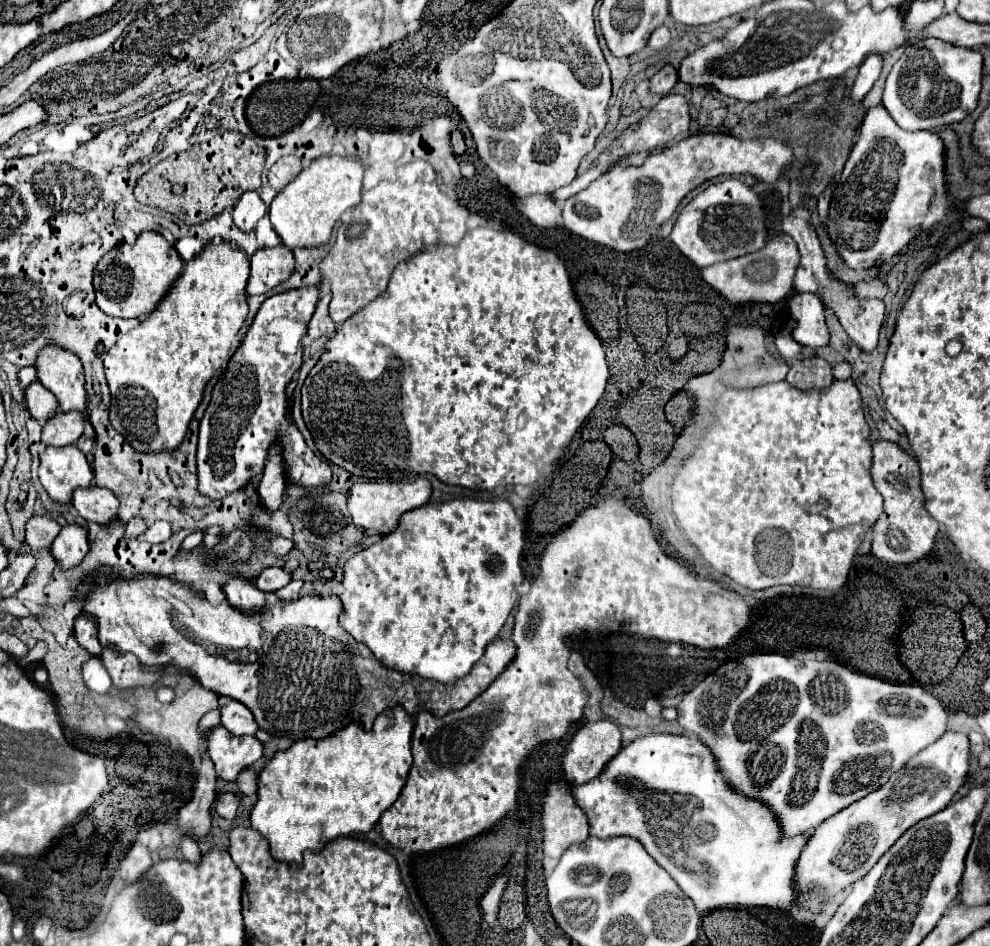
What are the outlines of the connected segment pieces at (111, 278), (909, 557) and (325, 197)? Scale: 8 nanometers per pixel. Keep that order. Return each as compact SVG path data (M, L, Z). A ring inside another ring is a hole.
M142 232L134 244L122 244L108 252L94 270L96 304L108 316L146 318L156 310L162 296L168 294L174 280L180 278L184 260L176 248L156 232Z
M878 440L872 458L872 482L884 498L884 514L872 526L872 554L886 564L910 564L932 552L934 538L938 534L938 524L926 514L924 496L920 490L920 470L916 460L906 454L896 442Z
M322 156L304 168L270 204L270 220L278 232L282 244L294 248L316 248L328 244L334 224L340 220L344 210L360 202L364 166L358 158Z

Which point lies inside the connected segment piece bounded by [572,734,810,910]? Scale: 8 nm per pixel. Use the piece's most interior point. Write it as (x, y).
(726, 850)

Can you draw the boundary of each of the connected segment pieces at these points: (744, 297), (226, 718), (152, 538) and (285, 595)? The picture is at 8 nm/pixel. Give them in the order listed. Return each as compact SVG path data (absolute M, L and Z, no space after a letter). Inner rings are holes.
M780 234L772 238L764 248L744 254L740 258L712 264L702 270L702 280L710 284L716 292L720 292L728 302L738 304L738 302L778 302L784 296L792 292L792 280L796 274L796 268L800 266L800 252L796 248L796 242Z
M238 700L226 702L226 704L220 708L220 712L222 712L222 726L224 726L228 732L232 732L232 734L236 734L236 736L256 734L256 732L248 732L248 730L258 730L258 724L256 724L252 712L250 712L244 704L240 704Z
M154 522L152 526L148 526L146 530L146 540L152 544L160 544L166 542L172 536L172 526L168 522Z
M292 580L286 588L280 588L280 590L278 590L278 598L282 598L282 600L296 600L302 584L304 584L304 582L300 582L300 580Z

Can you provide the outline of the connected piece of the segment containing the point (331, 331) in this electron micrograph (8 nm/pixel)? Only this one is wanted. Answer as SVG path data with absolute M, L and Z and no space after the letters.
M326 294L322 300L318 300L316 304L316 312L308 324L308 338L310 340L318 340L320 336L326 336L326 338L332 338L336 334L336 328L334 328L334 322L332 318L328 316L328 304L330 304L330 294Z

